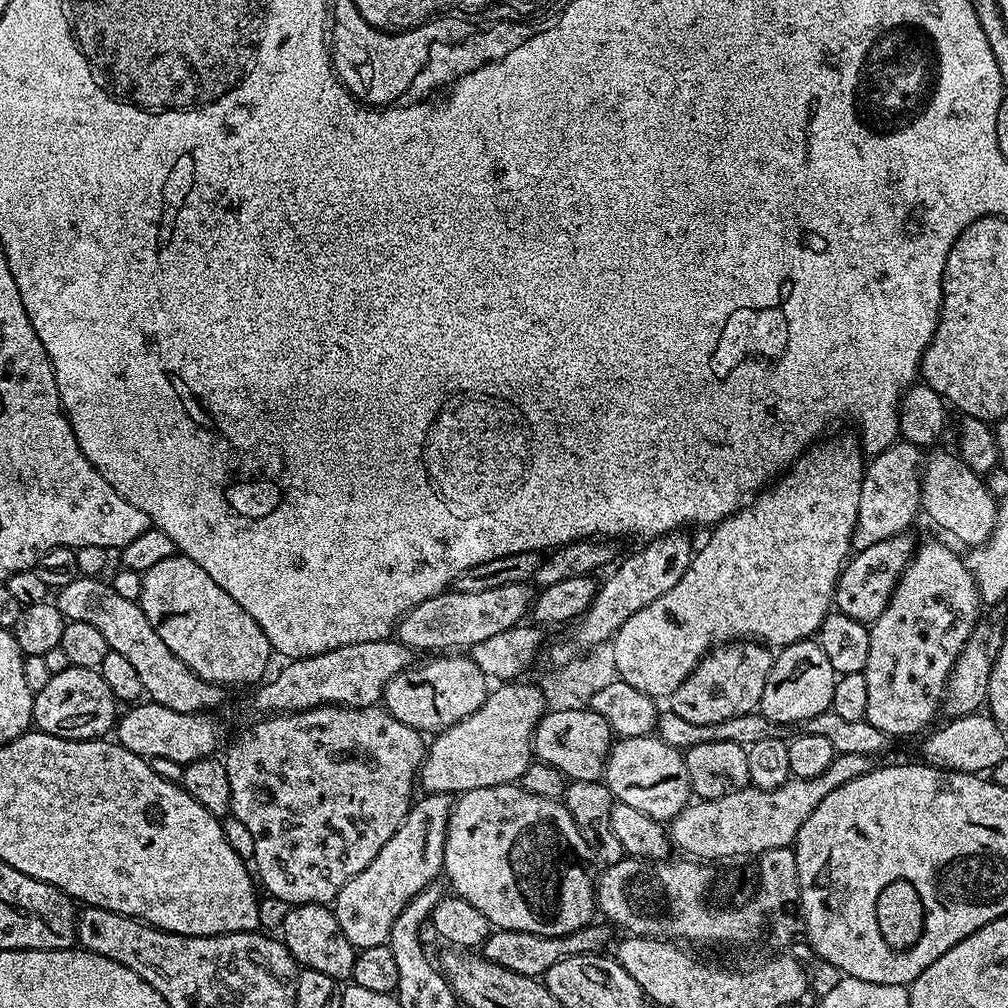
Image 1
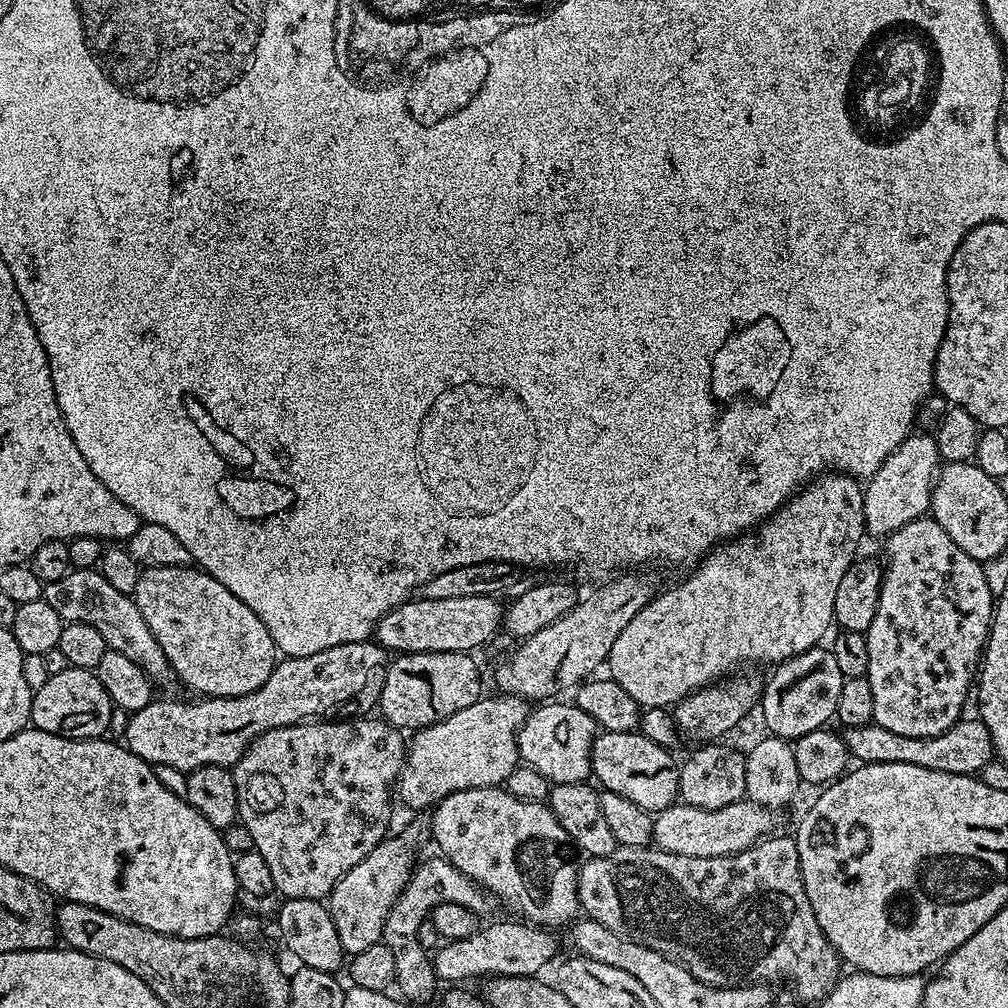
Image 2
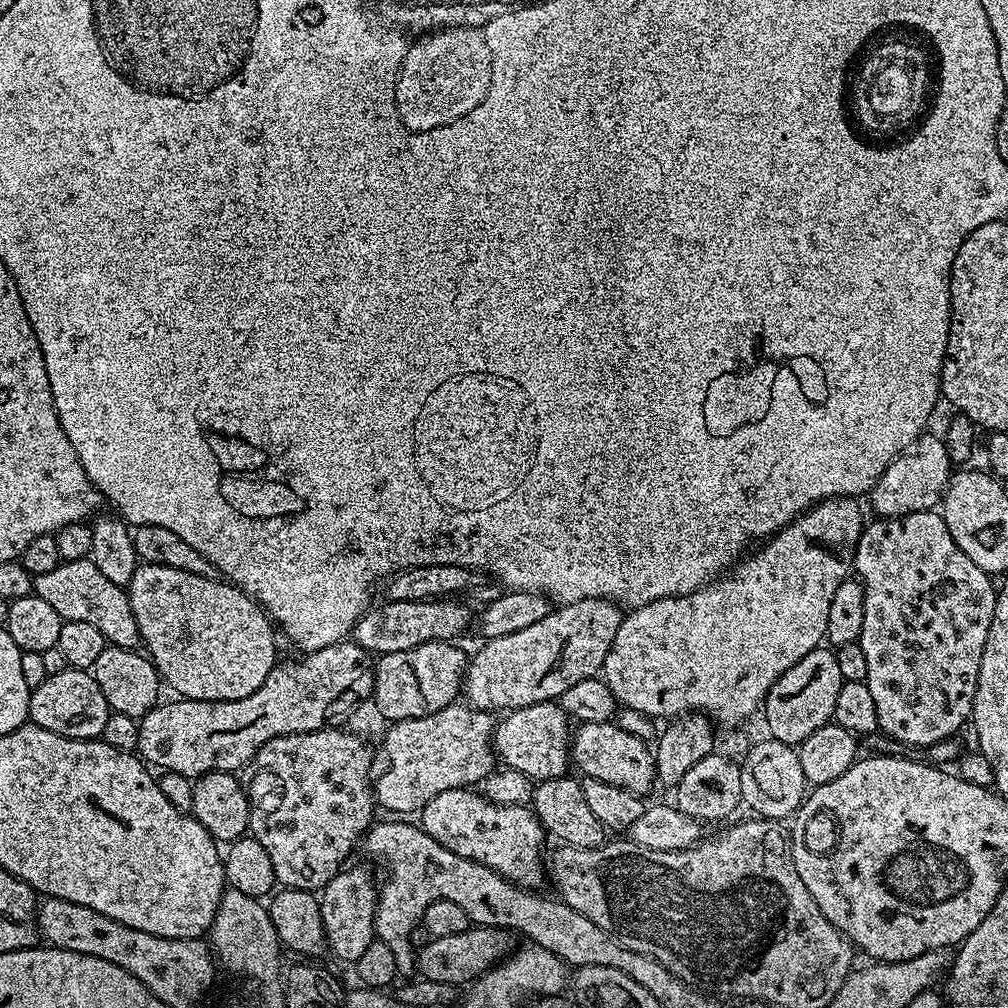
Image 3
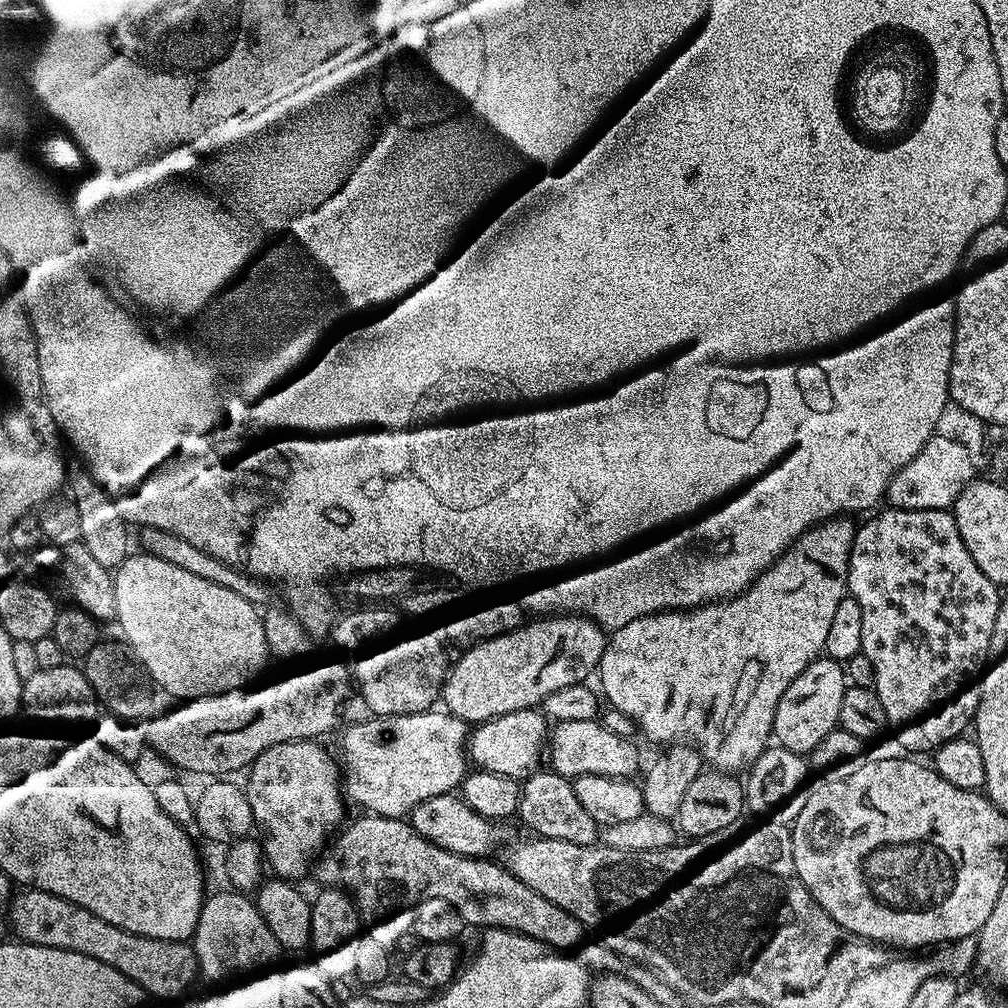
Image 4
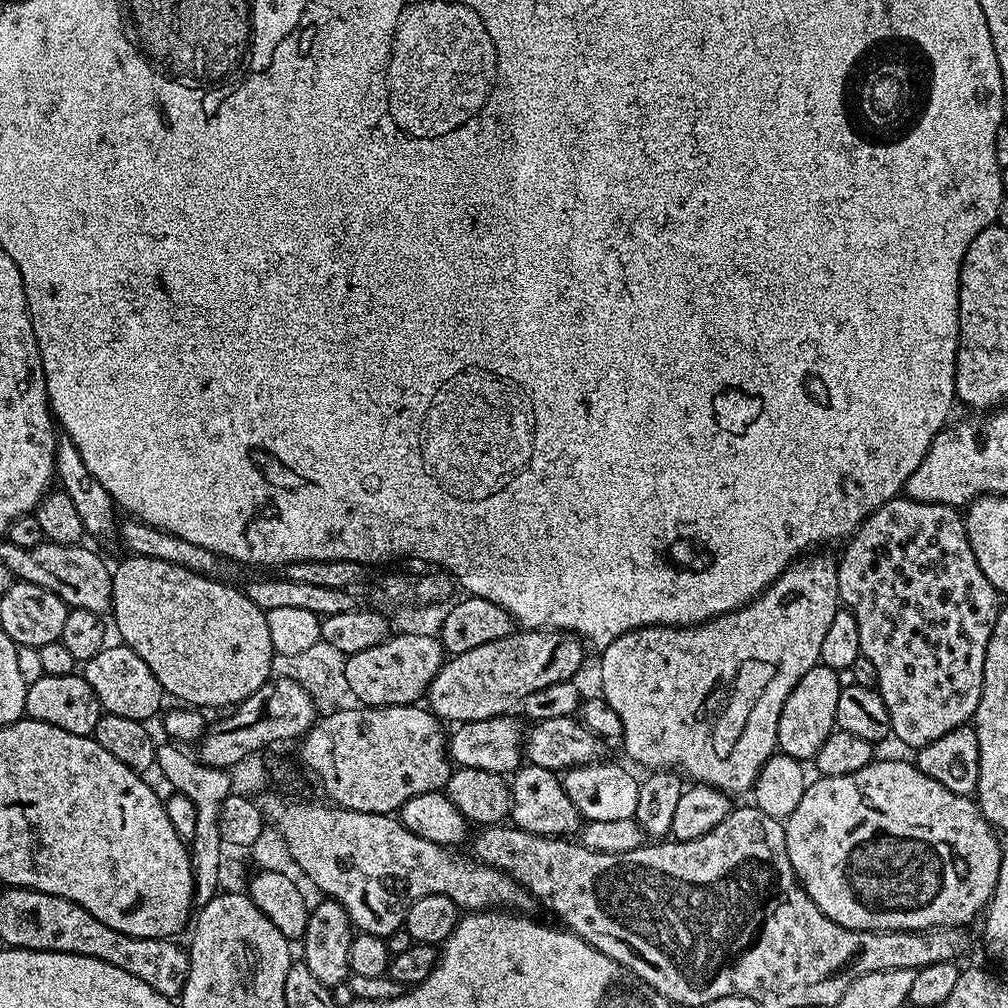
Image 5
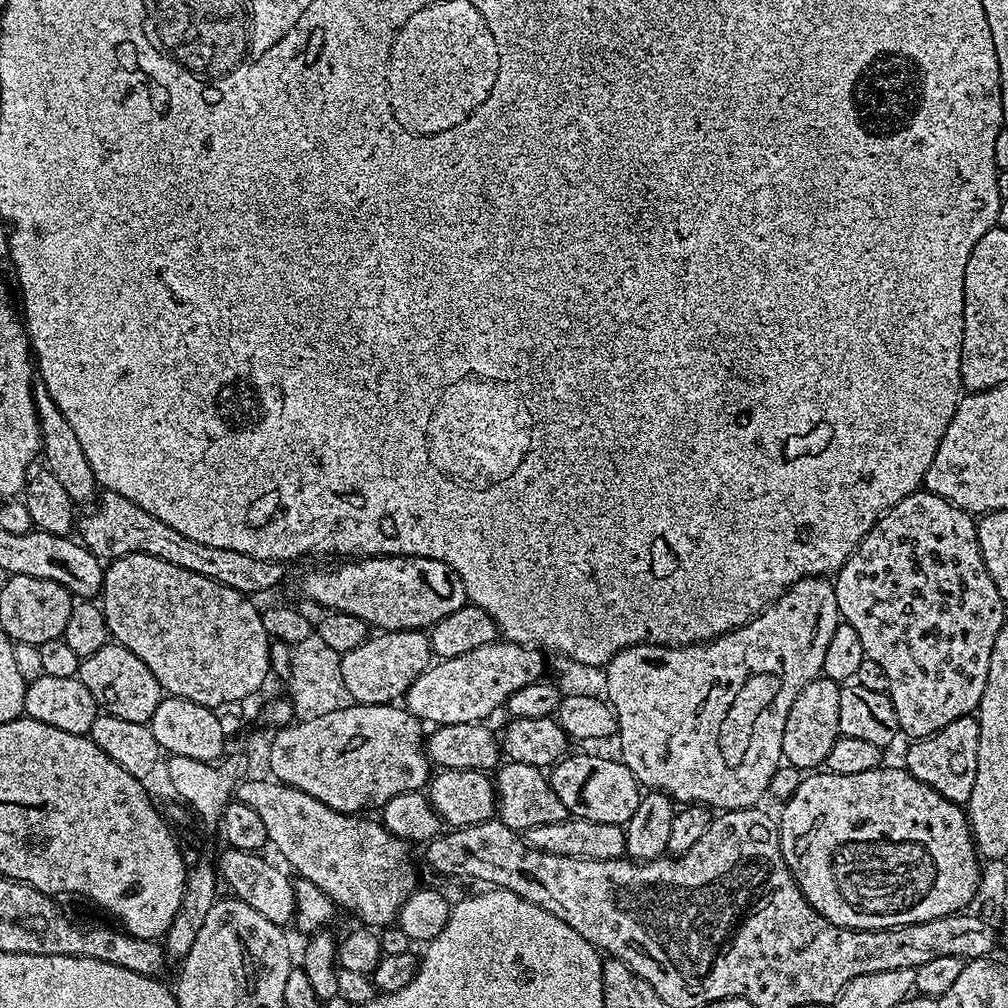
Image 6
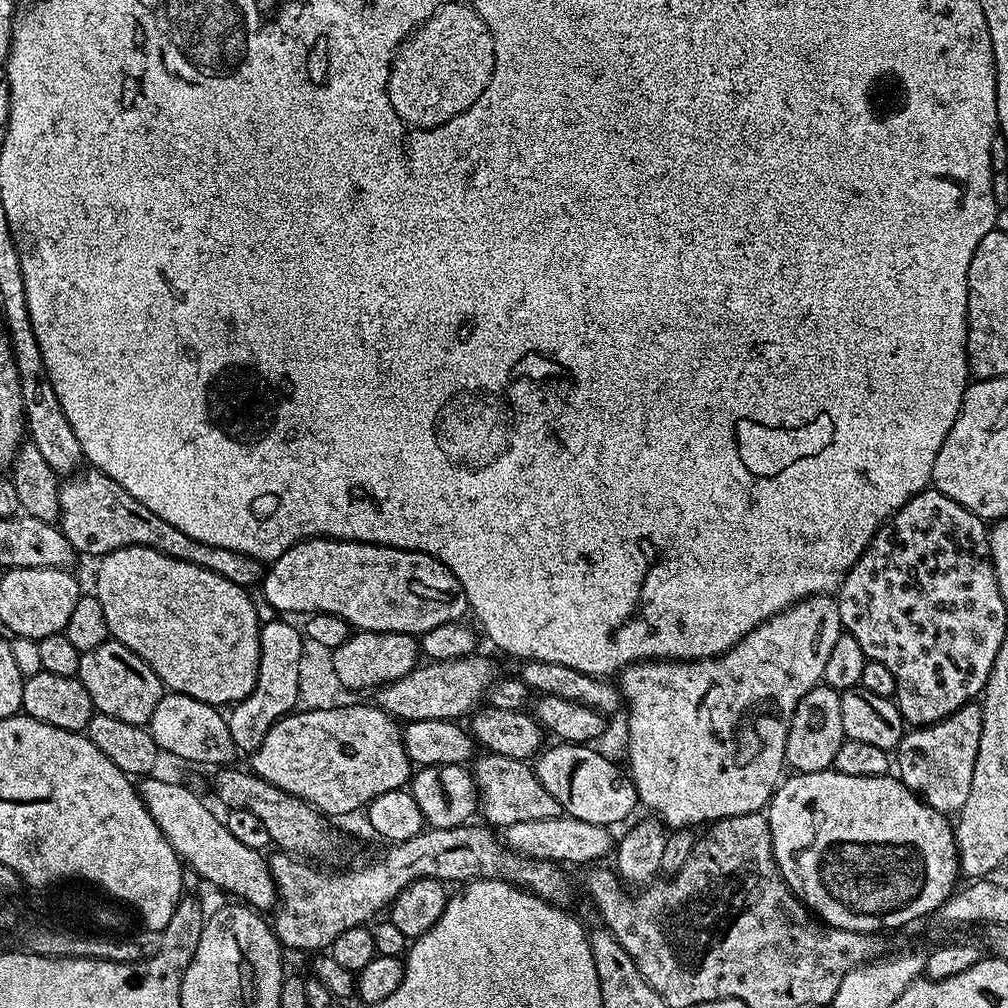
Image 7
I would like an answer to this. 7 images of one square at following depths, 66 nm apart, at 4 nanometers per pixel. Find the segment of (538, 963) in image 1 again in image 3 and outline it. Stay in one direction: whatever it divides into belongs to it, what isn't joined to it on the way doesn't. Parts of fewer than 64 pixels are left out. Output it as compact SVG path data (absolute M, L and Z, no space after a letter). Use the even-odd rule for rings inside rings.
M469 926L462 934L453 934L450 938L429 939L428 945L419 949L414 960L414 968L423 979L430 982L446 982L463 986L497 967L513 951L514 939L511 931L503 928L481 928Z

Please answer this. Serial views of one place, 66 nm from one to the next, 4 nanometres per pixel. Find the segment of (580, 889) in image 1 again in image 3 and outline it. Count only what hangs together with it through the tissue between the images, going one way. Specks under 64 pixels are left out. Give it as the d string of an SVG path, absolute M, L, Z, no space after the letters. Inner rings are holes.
M455 788L430 798L427 806L418 813L418 824L426 834L430 834L430 838L434 838L434 842L438 842L446 850L478 864L485 864L490 870L512 881L517 888L536 890L541 887L539 884L542 829L540 820L531 807L502 806L490 802L479 791Z

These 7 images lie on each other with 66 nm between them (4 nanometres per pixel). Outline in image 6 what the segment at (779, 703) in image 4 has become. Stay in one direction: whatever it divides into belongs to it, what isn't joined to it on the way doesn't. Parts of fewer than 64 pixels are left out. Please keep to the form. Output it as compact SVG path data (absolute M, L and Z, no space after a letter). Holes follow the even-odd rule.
M817 678L807 684L794 698L790 714L786 714L786 730L782 730L782 757L789 765L799 770L816 770L823 765L830 746L840 735L838 726L838 694L841 685L827 678Z

